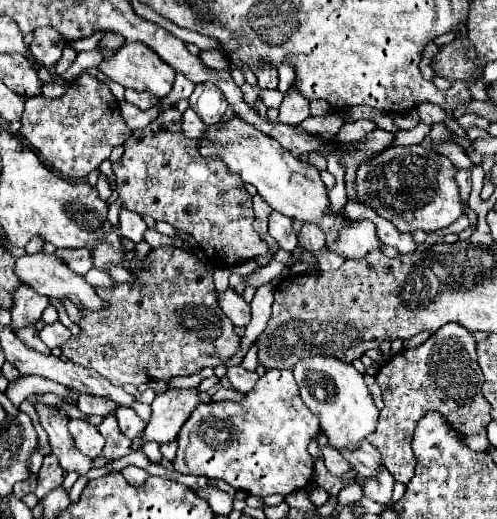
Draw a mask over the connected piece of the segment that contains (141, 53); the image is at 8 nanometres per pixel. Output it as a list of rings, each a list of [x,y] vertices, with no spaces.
[[[127,42],[111,60],[101,62],[99,70],[125,88],[147,90],[159,98],[171,92],[175,80],[175,70],[141,42]]]

